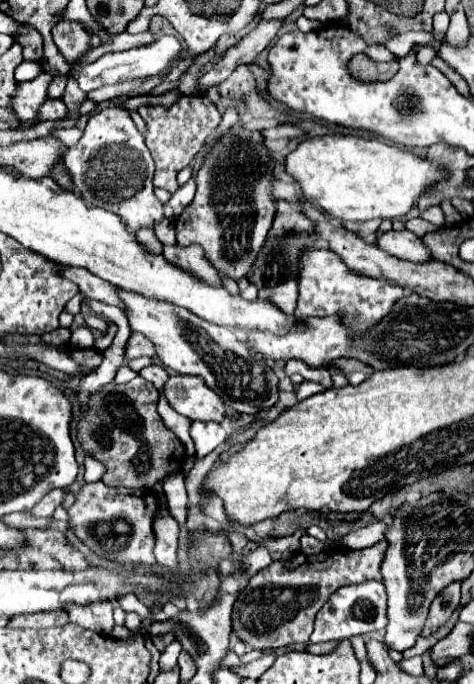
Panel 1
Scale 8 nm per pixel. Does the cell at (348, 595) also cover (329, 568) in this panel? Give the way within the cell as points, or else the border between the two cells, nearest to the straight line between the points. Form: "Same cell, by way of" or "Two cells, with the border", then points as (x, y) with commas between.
Two cells, with the border (310, 642), (316, 615), (330, 600), (331, 594), (334, 594), (343, 586), (361, 584), (361, 582), (372, 579), (382, 580)

